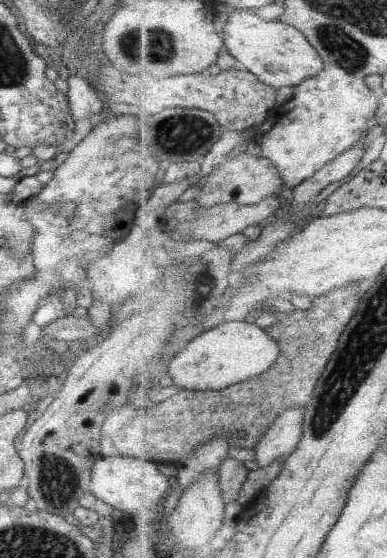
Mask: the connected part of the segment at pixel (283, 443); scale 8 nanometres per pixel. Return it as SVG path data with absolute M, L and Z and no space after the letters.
M289 409L271 425L255 450L255 462L266 468L278 458L287 458L298 449L304 436L304 410Z

